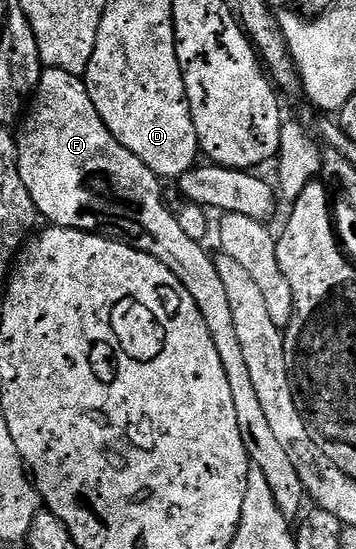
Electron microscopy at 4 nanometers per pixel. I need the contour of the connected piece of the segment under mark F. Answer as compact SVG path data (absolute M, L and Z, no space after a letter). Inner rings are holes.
M48 67L42 72L18 127L17 154L21 181L25 181L25 189L29 189L29 197L33 197L36 212L42 218L44 215L48 219L48 224L71 227L74 231L90 231L92 235L104 235L106 239L116 239L141 253L149 253L149 257L161 261L165 269L174 273L177 281L185 285L189 297L197 301L197 309L201 309L201 317L205 317L209 337L213 337L213 345L221 357L225 377L229 377L229 390L233 392L233 406L237 412L237 426L241 428L241 441L245 441L248 460L257 469L261 469L261 473L265 473L265 481L269 481L269 489L273 491L273 501L277 501L277 509L281 509L287 520L294 520L294 515L302 509L303 503L305 504L301 477L297 477L293 461L289 461L285 448L277 442L277 436L271 432L269 421L265 421L265 408L253 389L253 380L241 350L237 328L233 325L229 293L225 293L221 273L217 273L215 259L207 256L206 246L193 241L193 237L188 237L181 230L178 214L167 208L167 203L163 200L164 184L159 176L148 169L141 157L129 153L129 149L125 149L125 145L121 145L121 141L117 141L117 137L109 133L105 121L101 121L101 113L97 113L97 105L93 105L93 97L89 97L86 82L78 75L65 73L65 69Z

